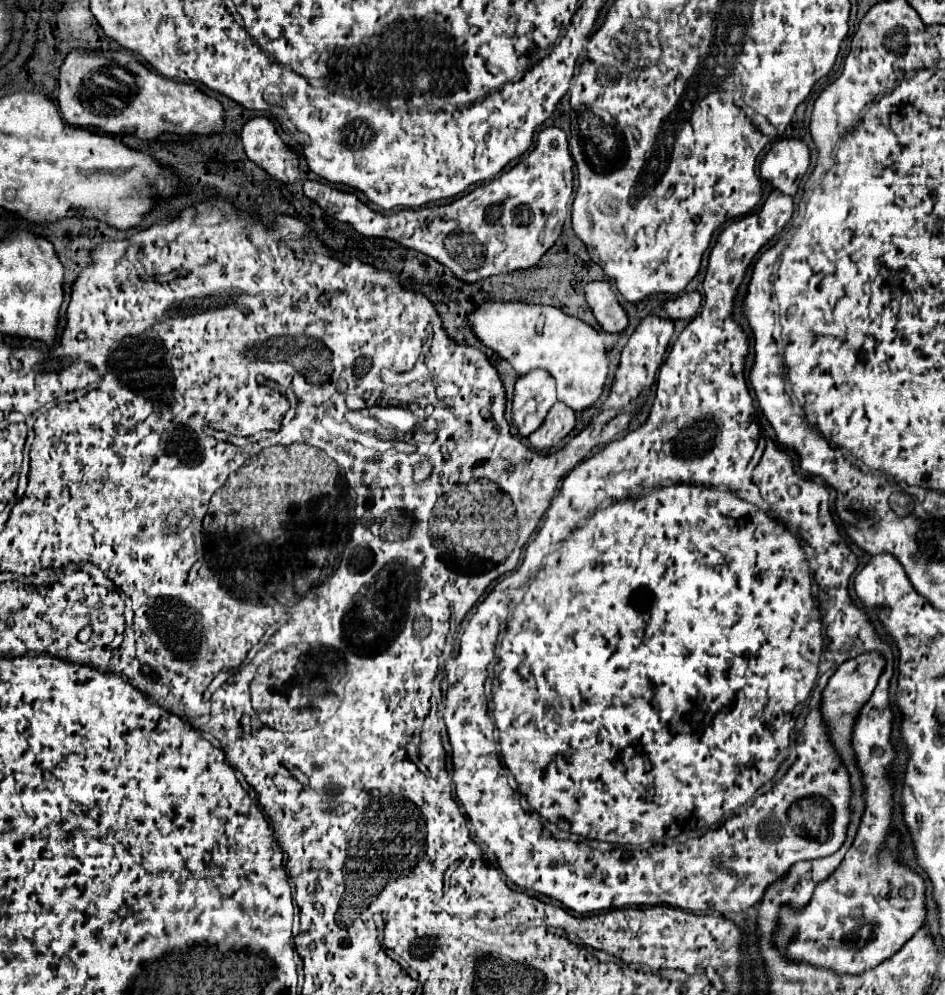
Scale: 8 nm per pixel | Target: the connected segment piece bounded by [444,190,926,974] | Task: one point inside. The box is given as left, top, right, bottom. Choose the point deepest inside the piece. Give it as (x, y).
(647, 679)

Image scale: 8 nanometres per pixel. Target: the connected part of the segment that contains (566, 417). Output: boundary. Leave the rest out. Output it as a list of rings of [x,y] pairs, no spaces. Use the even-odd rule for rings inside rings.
[[[556,402],[546,420],[542,422],[542,426],[530,434],[530,444],[536,448],[536,450],[548,450],[548,448],[554,448],[564,436],[568,436],[574,428],[574,422],[576,422],[576,416],[574,416],[574,410],[568,408],[566,404],[562,402]]]

